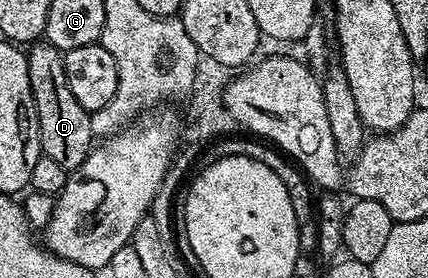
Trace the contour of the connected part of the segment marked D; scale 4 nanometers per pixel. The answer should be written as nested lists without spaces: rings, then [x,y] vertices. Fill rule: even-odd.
[[[38,41],[29,48],[26,60],[28,61],[28,81],[30,82],[32,97],[38,114],[38,132],[42,142],[42,153],[52,157],[52,161],[57,161],[66,172],[72,173],[82,166],[82,162],[90,154],[92,150],[90,139],[95,138],[95,133],[90,127],[91,112],[84,110],[80,105],[80,101],[76,101],[76,97],[72,97],[72,89],[68,89],[68,77],[64,74],[62,56],[63,52],[56,50],[51,43]]]

